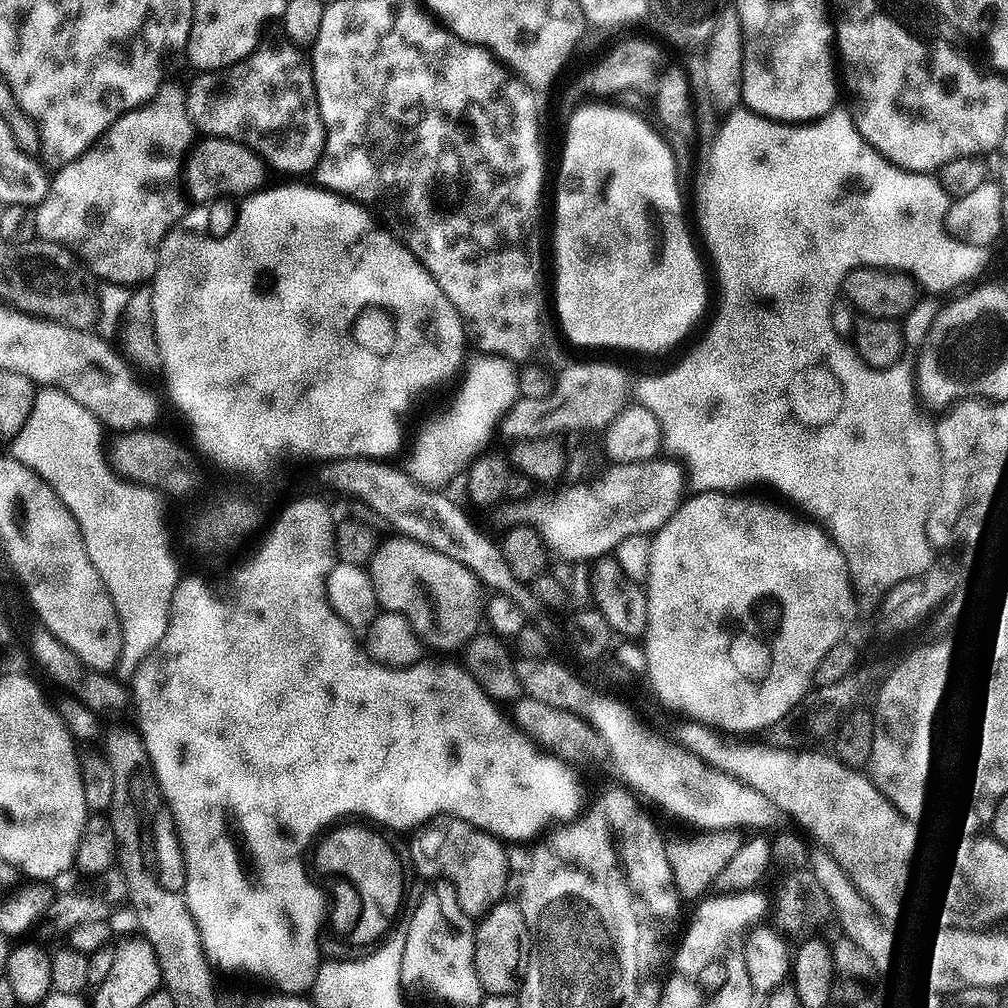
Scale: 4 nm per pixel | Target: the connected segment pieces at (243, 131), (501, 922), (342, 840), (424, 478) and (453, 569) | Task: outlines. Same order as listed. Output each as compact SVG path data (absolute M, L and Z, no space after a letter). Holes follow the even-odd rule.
M283 42L284 44L272 44L269 48L265 46L257 47L255 52L245 60L239 60L237 64L231 64L228 68L221 68L219 72L201 72L193 75L192 85L186 88L186 106L188 107L188 116L192 120L192 127L197 133L203 134L205 137L225 136L227 140L233 140L239 144L245 144L251 152L256 153L269 169L277 168L280 172L308 172L311 173L315 169L316 163L320 160L321 154L324 152L324 123L320 117L320 107L316 101L316 87L314 86L314 78L312 77L312 65L306 59L299 47L291 42Z
M501 899L479 917L480 925L476 928L476 941L470 946L473 970L483 991L489 996L507 996L518 988L521 975L520 962L524 923L519 903Z
M344 822L337 823L330 830L330 838L326 842L318 842L315 845L316 858L314 858L314 868L326 868L326 870L338 870L350 874L350 878L356 878L356 884L374 884L374 890L370 892L372 904L368 906L370 914L366 914L366 920L374 920L374 924L352 924L352 920L358 916L358 910L342 908L328 916L328 923L332 926L332 932L344 944L349 944L356 950L364 950L375 945L393 927L392 919L396 916L396 911L400 908L400 899L404 896L404 872L400 869L400 860L396 857L394 849L388 845L388 840L384 836L379 836L375 827L369 826L367 830L344 830ZM330 848L336 850L340 848L340 856L330 857ZM344 850L358 850L356 857L352 854L344 854Z
M481 355L480 359L469 363L463 369L462 377L464 382L456 394L456 402L452 409L445 414L441 420L436 420L428 425L416 438L412 444L412 453L408 456L406 471L416 484L423 484L425 487L436 488L444 486L447 480L452 479L459 471L460 473L470 464L480 453L485 451L484 442L488 435L494 432L499 423L500 417L516 403L520 396L517 384L517 369L503 357Z
M393 535L393 540L388 540L385 544L377 543L374 551L371 553L372 561L366 564L368 578L372 583L372 589L376 595L377 605L385 612L397 612L408 619L410 626L415 635L422 634L426 638L426 646L429 649L437 648L440 652L452 652L463 649L464 645L477 635L476 628L482 624L482 600L480 604L480 592L482 585L476 576L468 568L464 568L452 558L446 558L441 552L433 548L420 544L417 540L407 540L405 536ZM418 598L424 598L426 610L426 622L422 622L422 614L418 614Z

